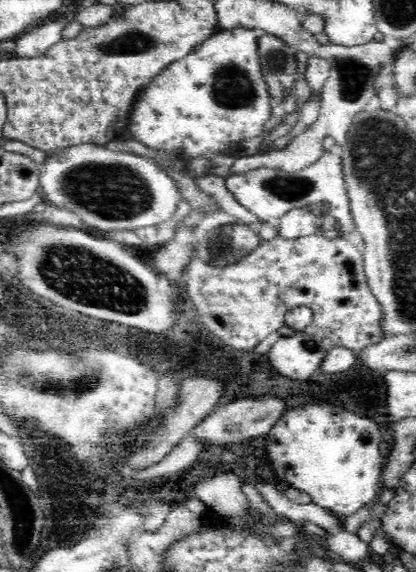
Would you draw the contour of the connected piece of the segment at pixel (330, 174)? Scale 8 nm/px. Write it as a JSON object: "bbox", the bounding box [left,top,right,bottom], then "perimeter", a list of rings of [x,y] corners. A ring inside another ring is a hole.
{"bbox":[225,152,356,235],"perimeter":[[[326,152],[322,153],[322,157],[316,163],[296,173],[288,173],[276,168],[256,168],[245,174],[230,174],[225,179],[225,185],[242,207],[256,214],[262,221],[278,219],[292,209],[323,203],[328,209],[326,214],[333,215],[339,223],[339,233],[348,235],[356,229],[354,229],[355,222],[351,215],[343,175],[341,156]]]}

